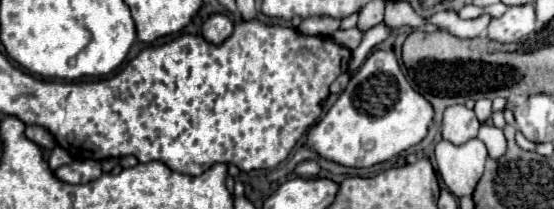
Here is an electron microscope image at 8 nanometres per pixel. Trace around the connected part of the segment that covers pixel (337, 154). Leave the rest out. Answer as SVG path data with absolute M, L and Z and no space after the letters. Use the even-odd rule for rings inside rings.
M373 51L323 119L307 133L309 147L343 167L371 167L417 145L433 121L433 107L411 89L393 51Z

